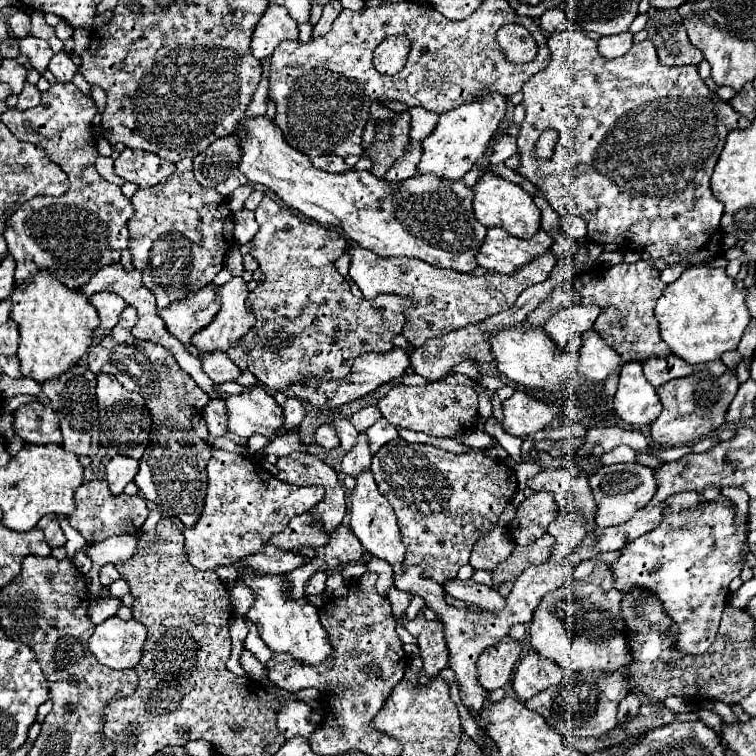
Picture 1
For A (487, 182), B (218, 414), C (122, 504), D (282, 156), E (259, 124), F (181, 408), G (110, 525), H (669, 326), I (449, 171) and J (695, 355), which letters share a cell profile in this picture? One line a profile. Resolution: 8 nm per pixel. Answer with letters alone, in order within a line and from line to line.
A
B
C G
D E
F
H J
I

